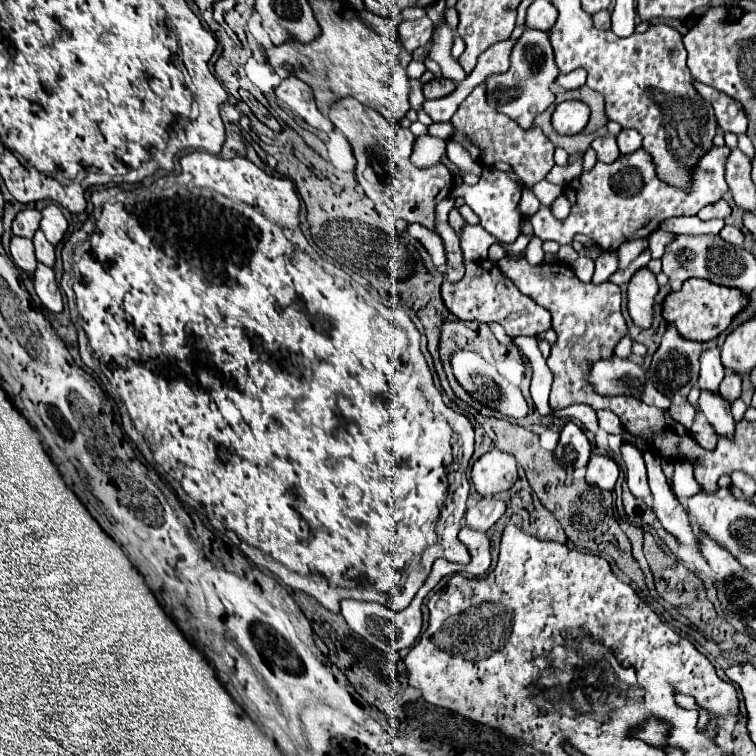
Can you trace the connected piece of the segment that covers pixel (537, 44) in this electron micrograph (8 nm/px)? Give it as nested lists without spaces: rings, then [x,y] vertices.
[[[525,29],[525,33],[517,39],[517,47],[513,47],[509,71],[491,75],[485,81],[487,103],[495,105],[497,111],[501,111],[507,117],[511,117],[513,121],[517,121],[517,125],[521,125],[523,129],[531,129],[535,115],[543,113],[555,101],[551,85],[555,83],[557,75],[559,75],[559,67],[555,65],[553,49],[551,49],[547,33],[541,33],[535,29]]]

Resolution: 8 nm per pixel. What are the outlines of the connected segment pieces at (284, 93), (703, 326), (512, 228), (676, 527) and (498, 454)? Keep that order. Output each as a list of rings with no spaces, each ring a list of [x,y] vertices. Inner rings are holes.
[[[293,75],[283,79],[275,89],[275,95],[277,99],[285,101],[291,109],[295,109],[303,117],[303,121],[307,121],[311,127],[321,131],[333,131],[333,123],[329,121],[329,117],[317,109],[311,87],[301,79]]]
[[[689,279],[683,283],[683,287],[679,291],[673,291],[665,297],[661,315],[667,321],[667,325],[671,325],[679,331],[681,337],[705,343],[705,341],[715,339],[721,331],[725,331],[727,325],[731,323],[731,319],[745,305],[747,305],[747,297],[739,295],[737,289],[721,287],[721,285],[703,281],[703,279]]]
[[[487,167],[487,169],[483,169],[483,175],[481,175],[481,179],[479,179],[477,185],[469,187],[469,185],[463,183],[461,187],[453,187],[451,195],[453,195],[453,199],[461,195],[465,199],[465,203],[473,209],[473,213],[479,217],[479,225],[487,233],[491,233],[497,241],[501,241],[501,243],[513,243],[519,237],[519,233],[521,233],[521,225],[519,223],[521,223],[521,217],[523,217],[517,211],[517,201],[521,197],[519,181],[521,179],[515,173],[509,175],[509,173],[497,171],[495,167]]]
[[[645,451],[645,465],[649,475],[649,487],[653,493],[653,511],[661,525],[681,543],[691,545],[695,551],[699,551],[699,539],[693,533],[691,521],[687,517],[687,509],[681,507],[679,499],[671,493],[667,479],[661,471],[661,459],[653,455],[651,451]]]
[[[489,451],[481,455],[471,469],[471,479],[479,495],[491,497],[495,493],[507,491],[517,481],[515,457],[503,451]]]

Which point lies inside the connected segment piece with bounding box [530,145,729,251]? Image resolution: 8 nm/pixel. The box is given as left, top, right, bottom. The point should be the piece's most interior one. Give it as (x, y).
(625, 200)

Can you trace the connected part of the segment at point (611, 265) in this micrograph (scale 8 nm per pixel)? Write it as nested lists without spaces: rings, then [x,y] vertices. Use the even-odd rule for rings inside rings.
[[[601,253],[595,261],[595,275],[593,283],[603,283],[607,281],[617,269],[617,255],[615,253]]]

